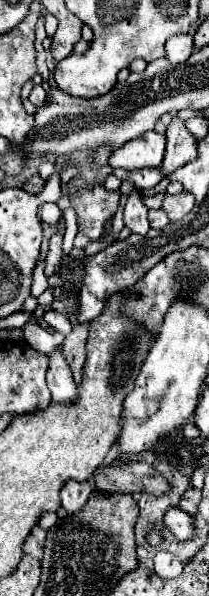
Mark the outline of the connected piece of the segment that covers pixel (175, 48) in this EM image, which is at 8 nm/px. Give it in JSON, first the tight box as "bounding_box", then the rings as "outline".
{"bounding_box":[165,34,193,66],"outline":[[[179,34],[169,38],[169,42],[165,44],[165,58],[173,64],[179,66],[183,62],[187,62],[187,58],[193,54],[193,36],[191,34]]]}

